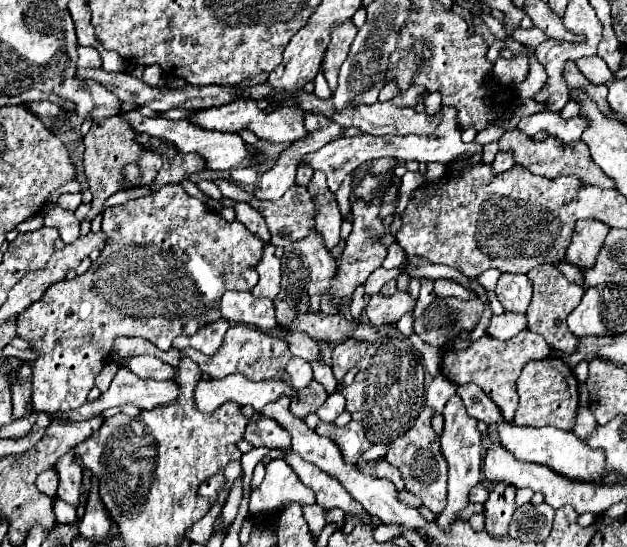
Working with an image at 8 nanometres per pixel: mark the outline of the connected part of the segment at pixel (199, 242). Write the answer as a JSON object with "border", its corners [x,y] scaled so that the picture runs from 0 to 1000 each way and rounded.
{"border":[[[260,338],[250,353],[234,356],[234,360],[222,360],[222,364],[209,364],[196,375],[177,378],[164,389],[164,419],[174,430],[174,444],[171,452],[161,459],[158,473],[142,488],[142,495],[136,495],[132,503],[120,506],[116,514],[94,514],[88,521],[81,521],[69,543],[62,550],[56,550],[46,565],[40,565],[30,580],[27,580],[27,598],[30,598],[30,616],[43,620],[53,627],[53,638],[62,645],[62,656],[53,660],[53,744],[72,755],[88,755],[88,751],[116,751],[123,744],[129,744],[139,733],[142,715],[152,704],[152,689],[158,682],[158,675],[174,660],[174,645],[177,645],[177,631],[180,620],[187,612],[203,612],[203,616],[219,616],[225,612],[228,620],[238,620],[241,627],[247,627],[254,638],[270,638],[276,620],[282,612],[305,612],[311,609],[317,598],[343,587],[346,580],[352,580],[349,572],[349,547],[359,532],[400,532],[404,521],[410,521],[410,495],[407,484],[416,473],[419,463],[419,444],[381,404],[359,404],[349,389],[340,389],[337,382],[330,382],[330,375],[314,364],[305,360],[289,338]]]}

